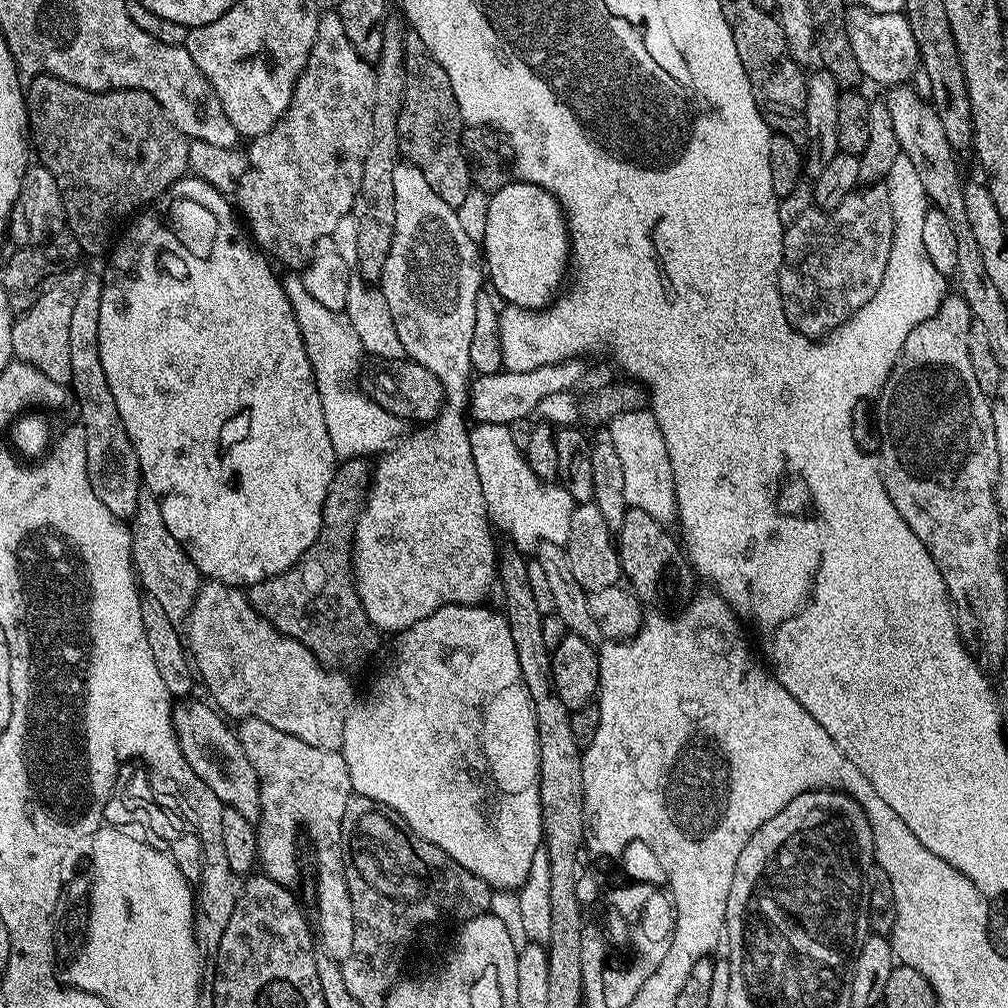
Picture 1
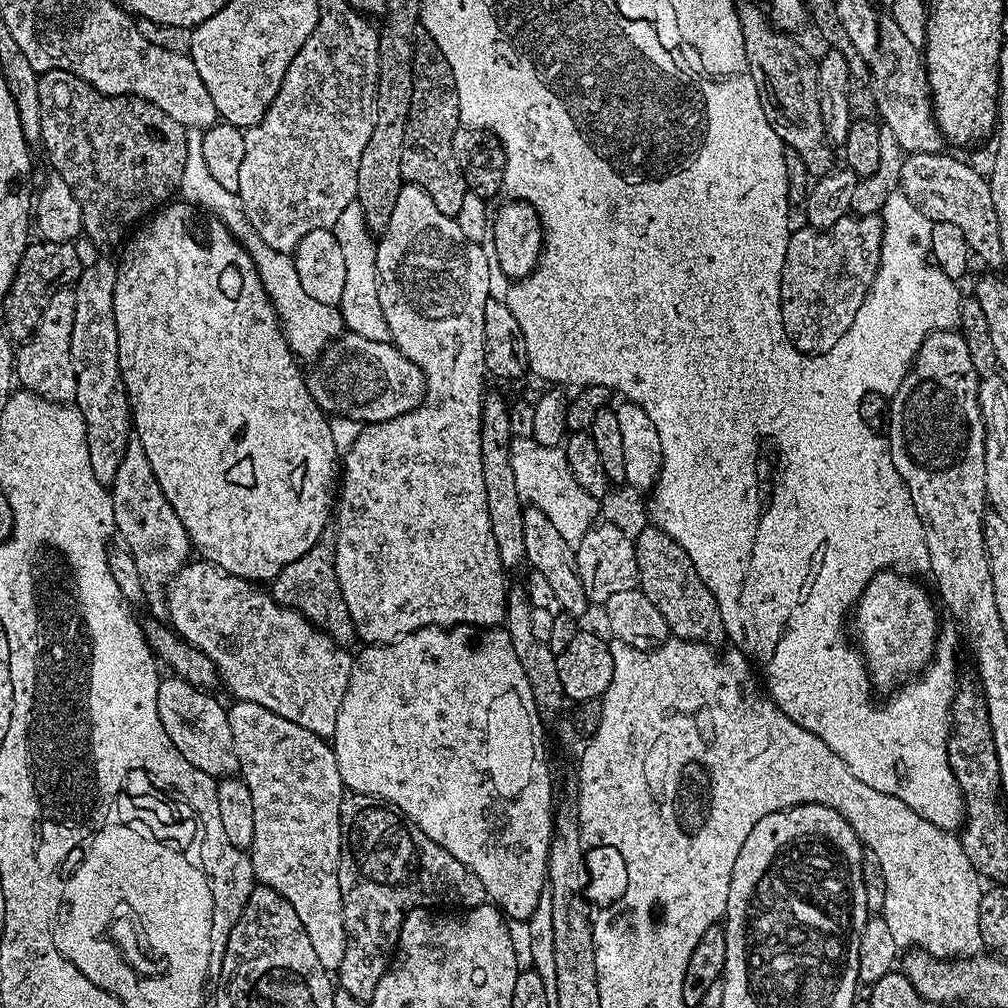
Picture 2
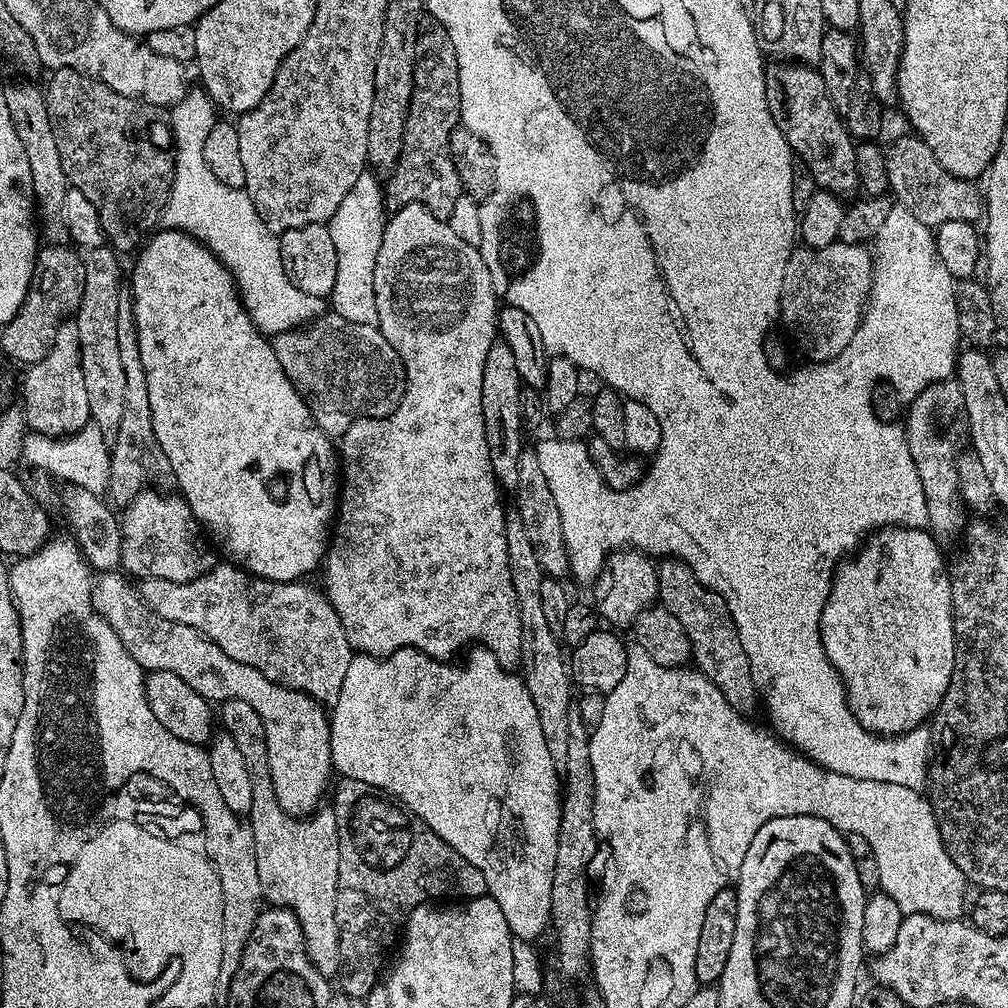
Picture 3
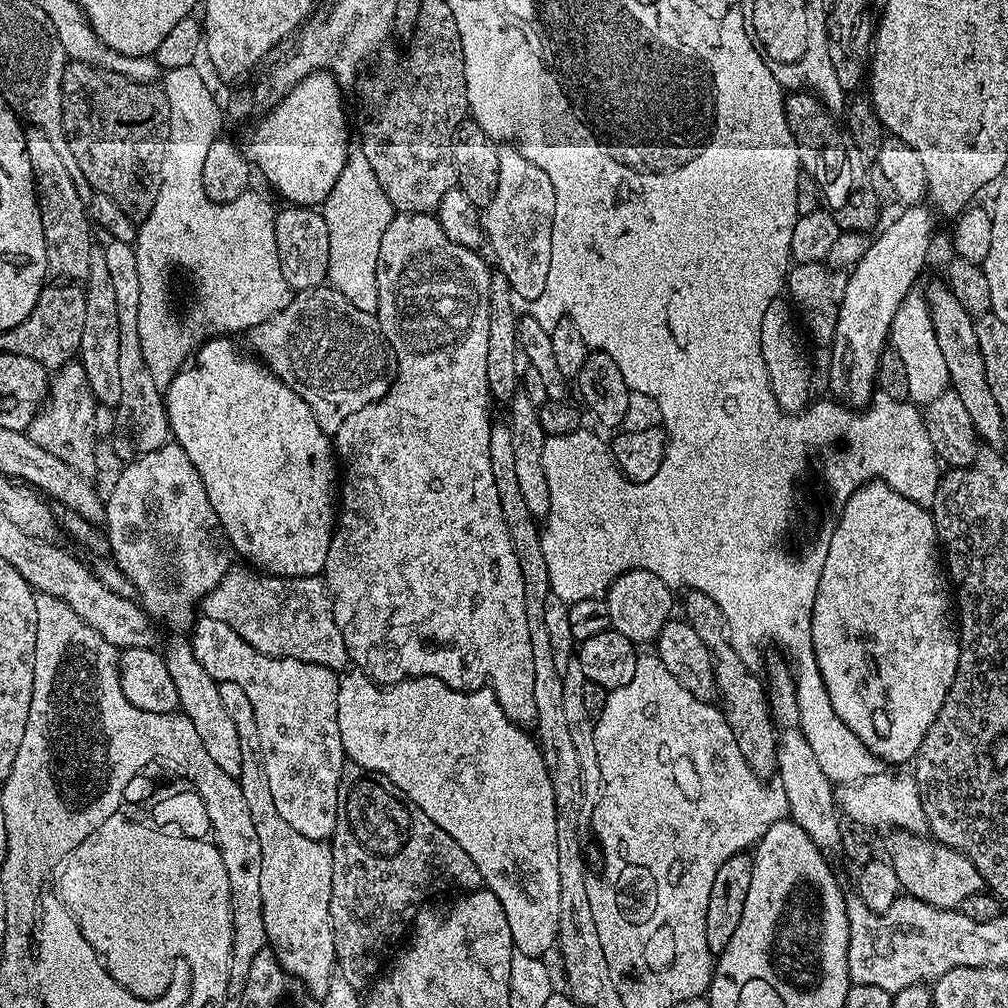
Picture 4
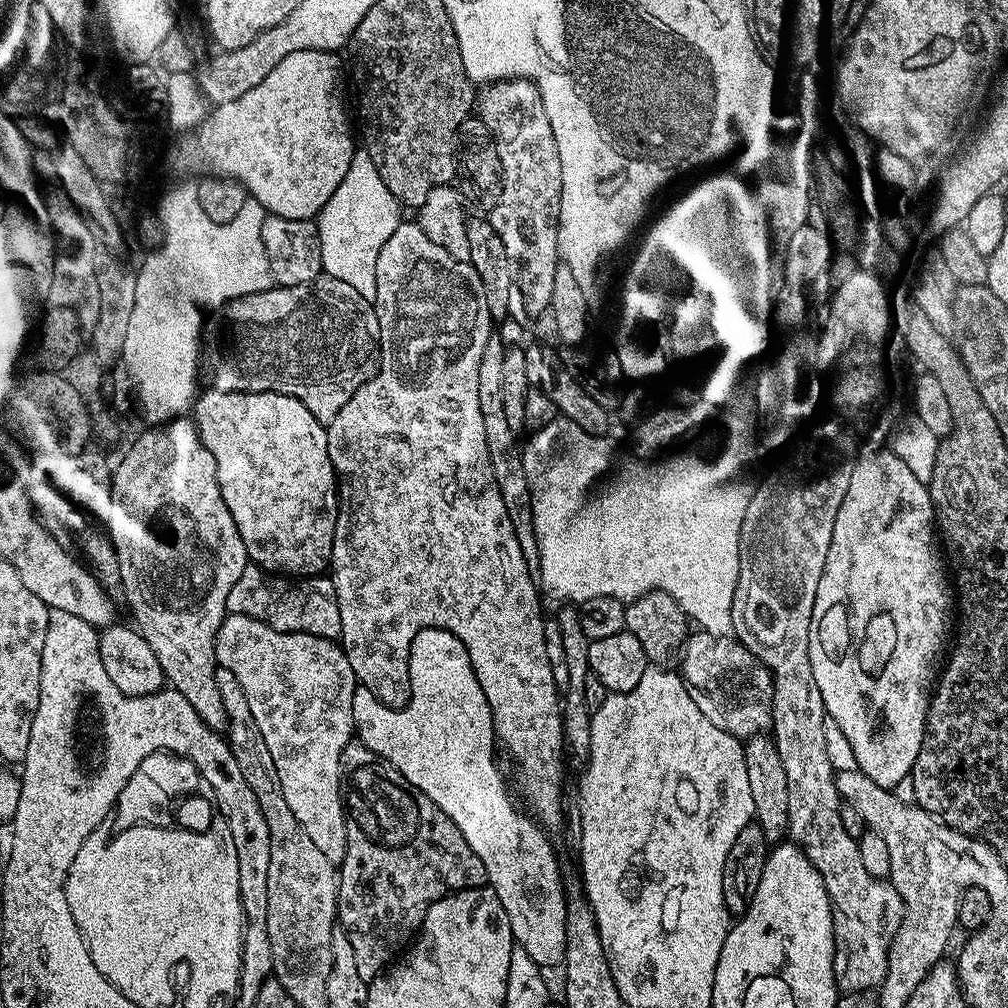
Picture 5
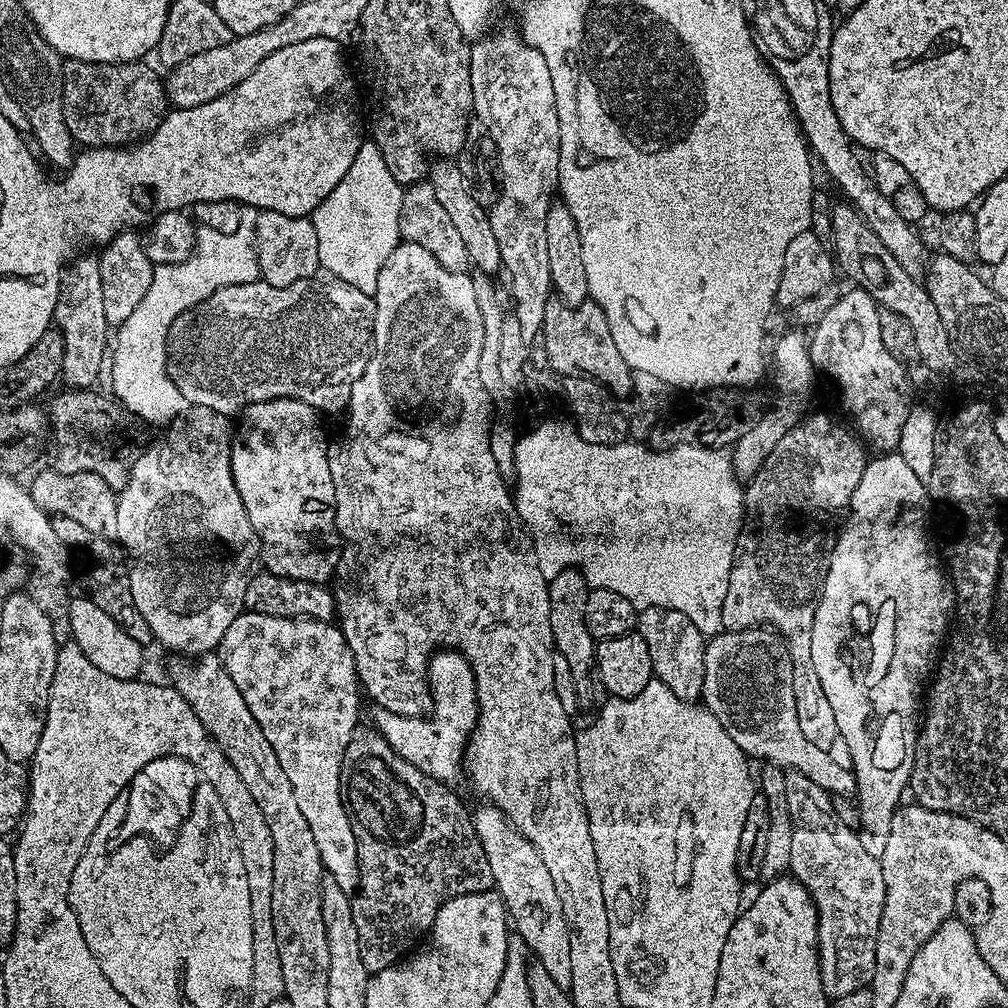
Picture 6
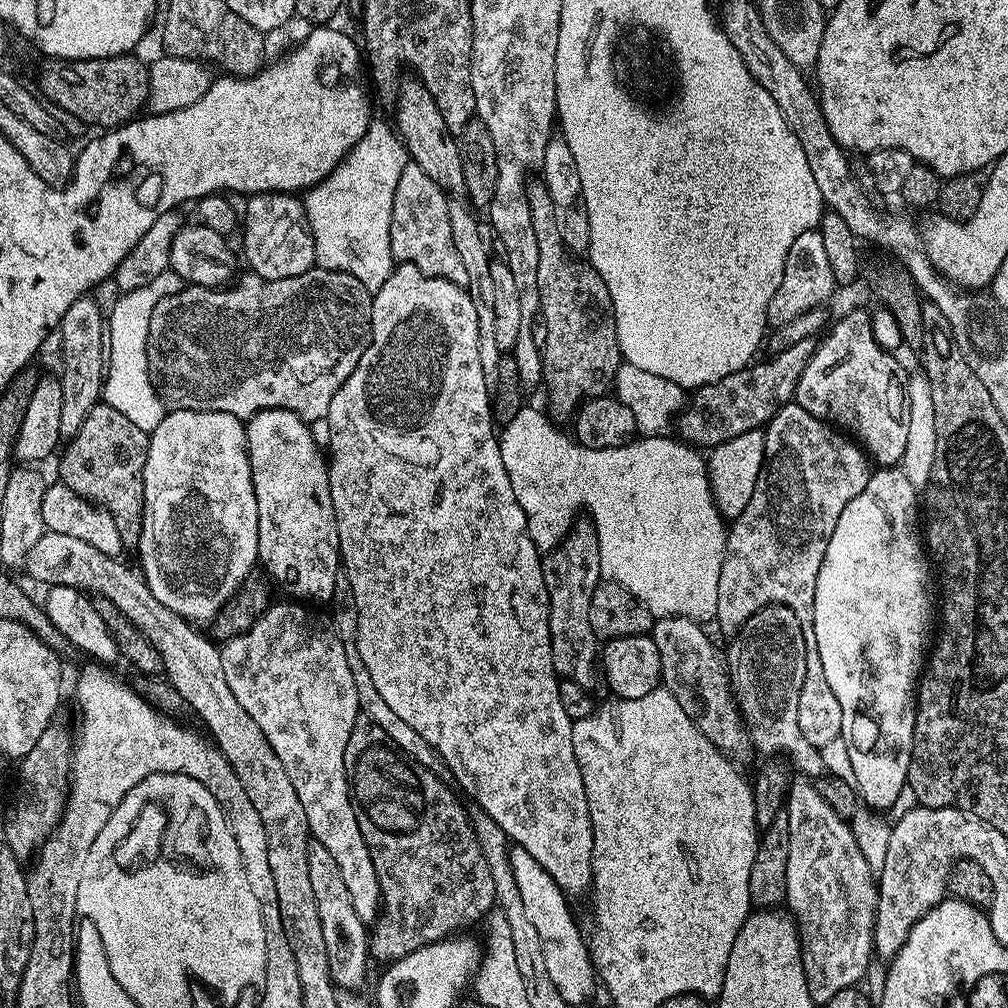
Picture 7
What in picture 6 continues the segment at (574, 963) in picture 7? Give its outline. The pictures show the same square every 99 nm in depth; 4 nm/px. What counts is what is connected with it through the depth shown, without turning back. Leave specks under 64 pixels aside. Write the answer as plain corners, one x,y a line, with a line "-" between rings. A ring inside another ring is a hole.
487,806
474,812
474,827
476,829
476,839
480,848
485,851
485,856
490,864
490,871
493,875
495,891
500,893
504,900
504,906
508,909
511,923
514,925
514,932
525,940
525,946
534,957
540,956
539,963
544,966
551,965
552,944
563,945
568,931
562,918
562,902
558,902
558,894
554,890
554,878
550,878
546,866
542,862
542,857
538,855
538,850
525,838
518,829
508,823
504,813
495,806

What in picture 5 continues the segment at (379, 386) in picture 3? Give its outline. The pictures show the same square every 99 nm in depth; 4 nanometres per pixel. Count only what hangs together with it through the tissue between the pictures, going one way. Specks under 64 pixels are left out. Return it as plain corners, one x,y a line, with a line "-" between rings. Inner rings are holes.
322,274
310,284
290,286
289,288
273,286
267,288
264,292
245,296
242,300
232,300
231,303
224,305
219,316
220,321
216,324
216,332
210,333
211,331
209,331
202,344
202,360
205,365
208,363
208,372
212,375
211,387
217,392
273,392
274,394
286,394
290,398
302,402
302,406
306,406
306,410
310,410
310,414
314,414
314,418
318,418
320,424
327,426
330,422
334,422
338,410
342,410
342,406
346,406
346,402
350,402
350,398
354,398
356,391
367,380
372,379
380,367
380,354
378,351
380,327
378,326
373,301
362,298
362,294
358,294
358,290
354,290
354,286
350,286
347,282
342,282
333,276

